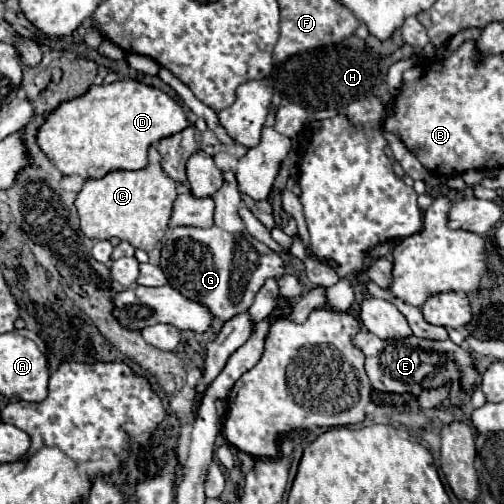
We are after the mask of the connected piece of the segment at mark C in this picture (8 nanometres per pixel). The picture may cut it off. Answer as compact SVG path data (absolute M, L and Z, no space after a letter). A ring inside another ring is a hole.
M149 147L149 165L145 169L141 169L141 171L111 171L101 179L87 179L75 199L75 207L79 213L79 221L81 221L81 231L89 239L117 237L119 241L129 241L135 249L143 249L149 253L165 235L165 231L169 227L171 213L173 213L173 203L177 199L177 193L175 193L177 185L173 179L169 179L161 171L159 161L161 161L159 151L155 147Z

